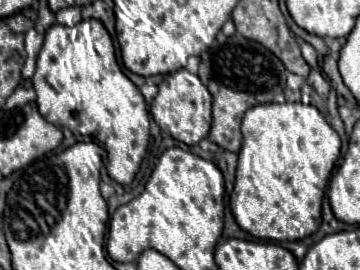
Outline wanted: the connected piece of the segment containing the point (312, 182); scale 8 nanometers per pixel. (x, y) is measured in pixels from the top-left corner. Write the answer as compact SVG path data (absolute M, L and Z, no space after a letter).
M266 103L246 111L242 119L242 149L238 155L236 183L230 207L236 223L258 239L298 241L320 227L322 197L328 179L340 157L340 137L328 125L326 117L312 105L304 103Z

